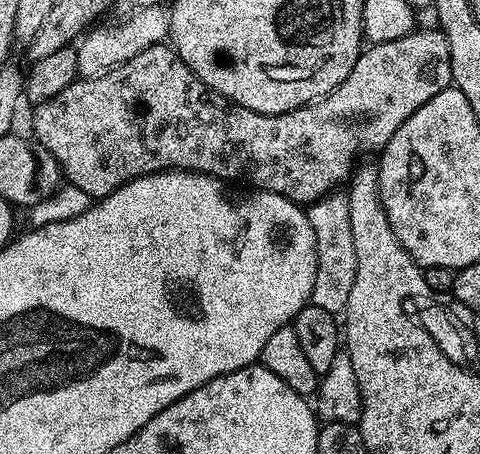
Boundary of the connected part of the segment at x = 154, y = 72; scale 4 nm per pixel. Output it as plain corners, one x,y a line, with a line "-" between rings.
420,26
402,38
394,38
390,42
382,42
381,44
368,44
361,51
360,57
354,62
352,73
330,95
323,96
313,104
307,104
282,114
258,114
246,106
228,100
222,94
215,92
210,86
203,84
190,70
190,66
186,66
186,62
182,62
182,58
176,53
175,48
167,43
155,44
150,46
150,50
142,50
142,54
137,54
135,58
130,58
130,62
126,62
101,76
78,78
66,90
62,90
62,94
35,105
33,112
36,113
32,116
33,133
31,132
31,135
36,143
42,145
46,150
50,150
50,154
54,154
63,179
69,184
78,186
78,190
86,190
86,194
90,194
94,198
109,196
114,189
121,188
123,184
128,184
139,176
154,174
155,172
179,170
182,172
201,172
203,176
215,176
216,179
225,182
240,180
245,176
252,183
249,185
253,189
261,192
273,192
279,196
284,196
287,200
293,200
298,205
307,206
316,200
321,200
329,192
337,191
341,187
340,183
343,180
345,183
351,177
358,161
361,159
359,156
363,152
379,153
386,146
386,142
390,142
390,138
394,138
394,130
398,130
398,126
402,126
402,122
406,122
406,118
410,118
410,114
414,114
414,110
426,106
426,102
430,102
430,98
434,98
434,94
438,94
450,87
452,84
452,71
450,70
448,38
440,31
439,27
431,27
423,28
423,26

